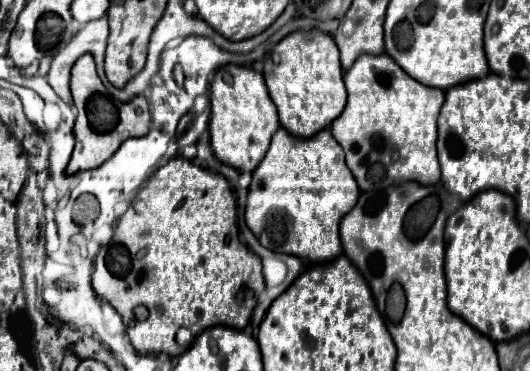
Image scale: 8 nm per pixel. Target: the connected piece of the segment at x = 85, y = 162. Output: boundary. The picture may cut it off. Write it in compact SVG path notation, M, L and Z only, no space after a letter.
M88 54L80 56L76 64L72 66L70 72L70 90L72 90L72 100L78 110L78 118L74 124L74 138L76 146L68 164L68 172L78 172L78 170L90 170L98 168L104 164L116 150L118 146L132 136L144 136L150 128L150 112L148 112L148 100L144 96L136 96L128 102L112 100L112 96L106 92L102 80L96 74L94 68L94 58Z

